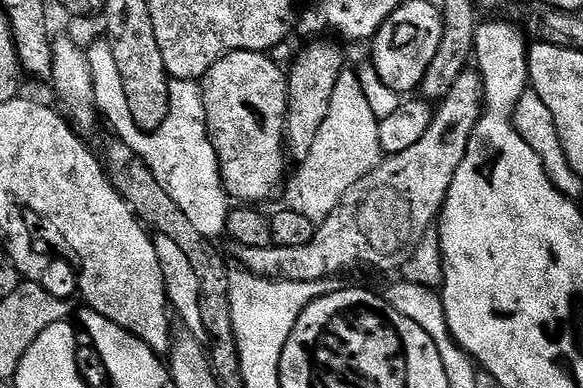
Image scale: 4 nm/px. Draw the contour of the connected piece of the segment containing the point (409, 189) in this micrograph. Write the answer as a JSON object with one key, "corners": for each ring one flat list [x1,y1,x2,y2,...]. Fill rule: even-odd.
{"corners":[[468,70,457,78,453,90,438,101,437,109,431,117,429,130,424,136,396,156,387,156,361,182,357,182,347,191,345,198,329,214,329,218,318,225,313,242,305,246,277,246,274,242,269,246,230,245,231,252,240,260,242,267,254,276,264,276,267,280,288,280,289,282,326,281,327,276,335,276,338,272,347,272,350,268,376,268,379,272,401,270,409,258,413,258,413,250,425,238,425,234,436,227,443,203,447,200,449,186,453,182,453,174,457,174,457,166,461,166,461,158,465,158,465,150,469,150,469,138,473,138,473,130,483,117,483,77,478,71]]}

